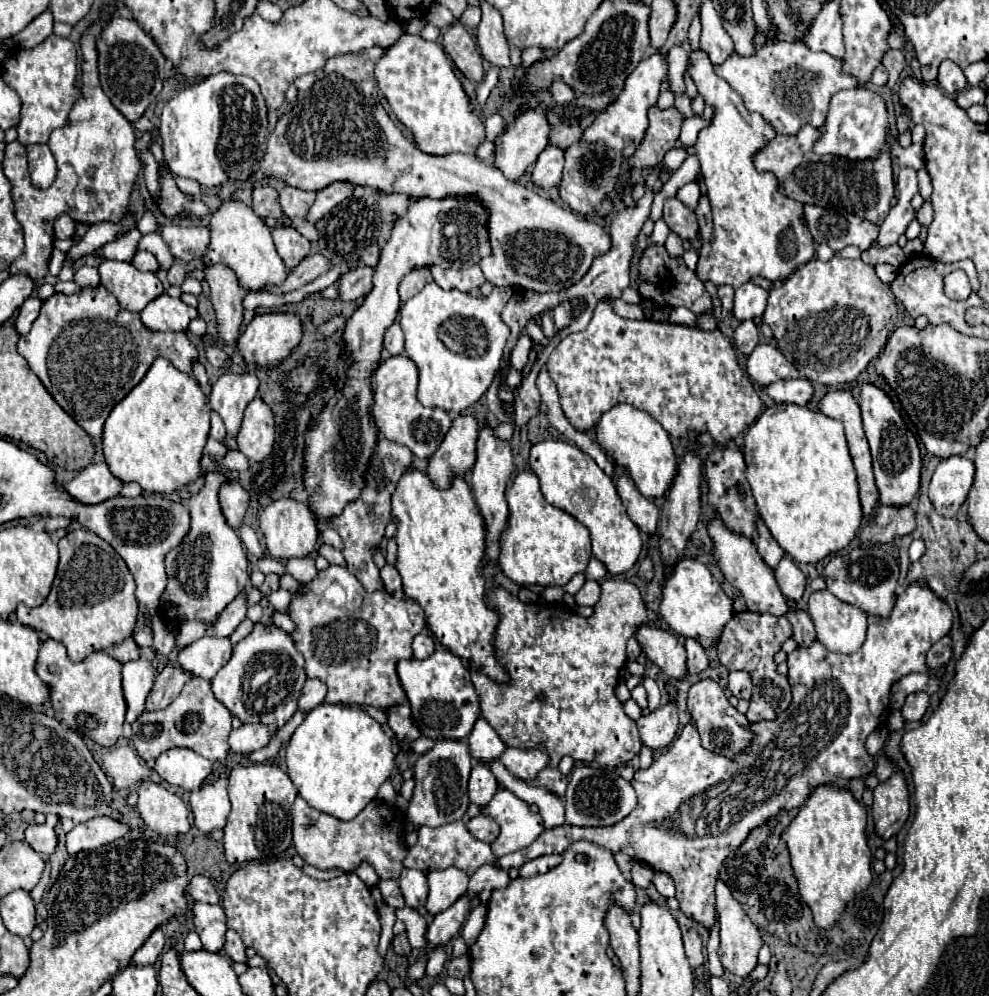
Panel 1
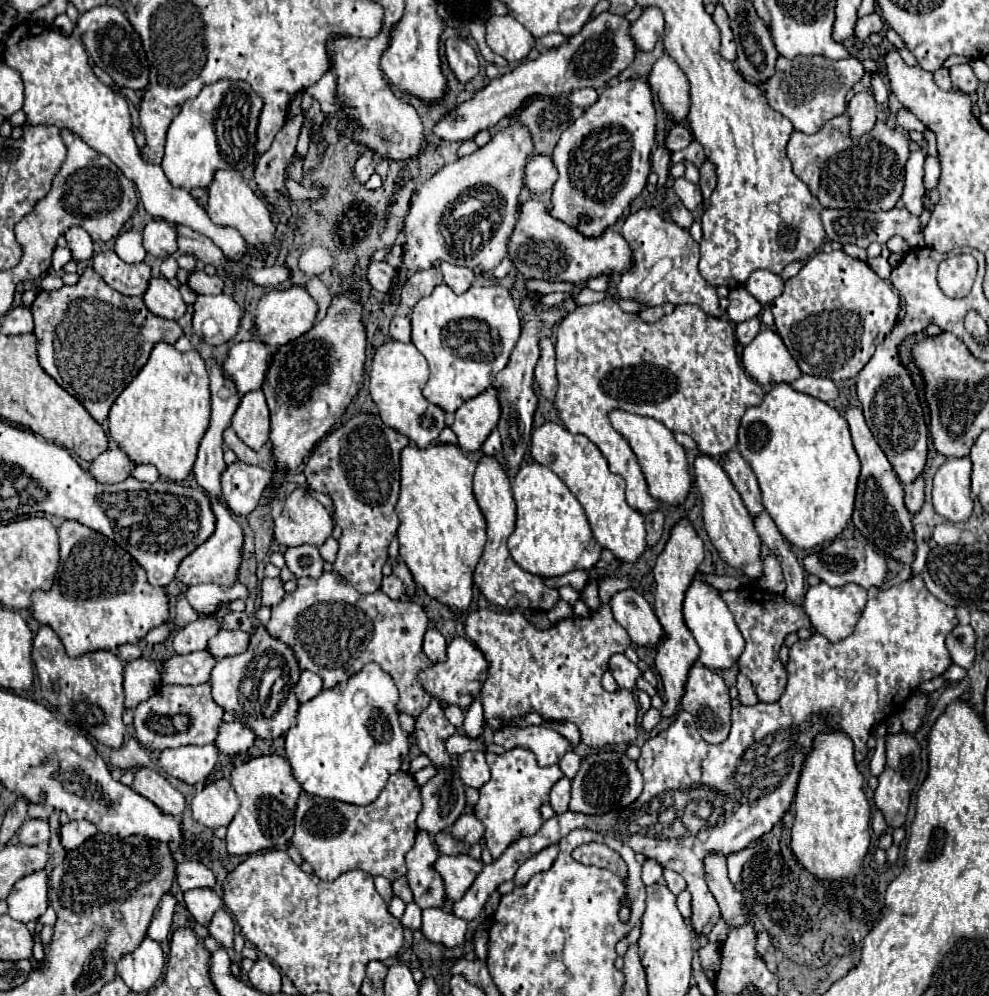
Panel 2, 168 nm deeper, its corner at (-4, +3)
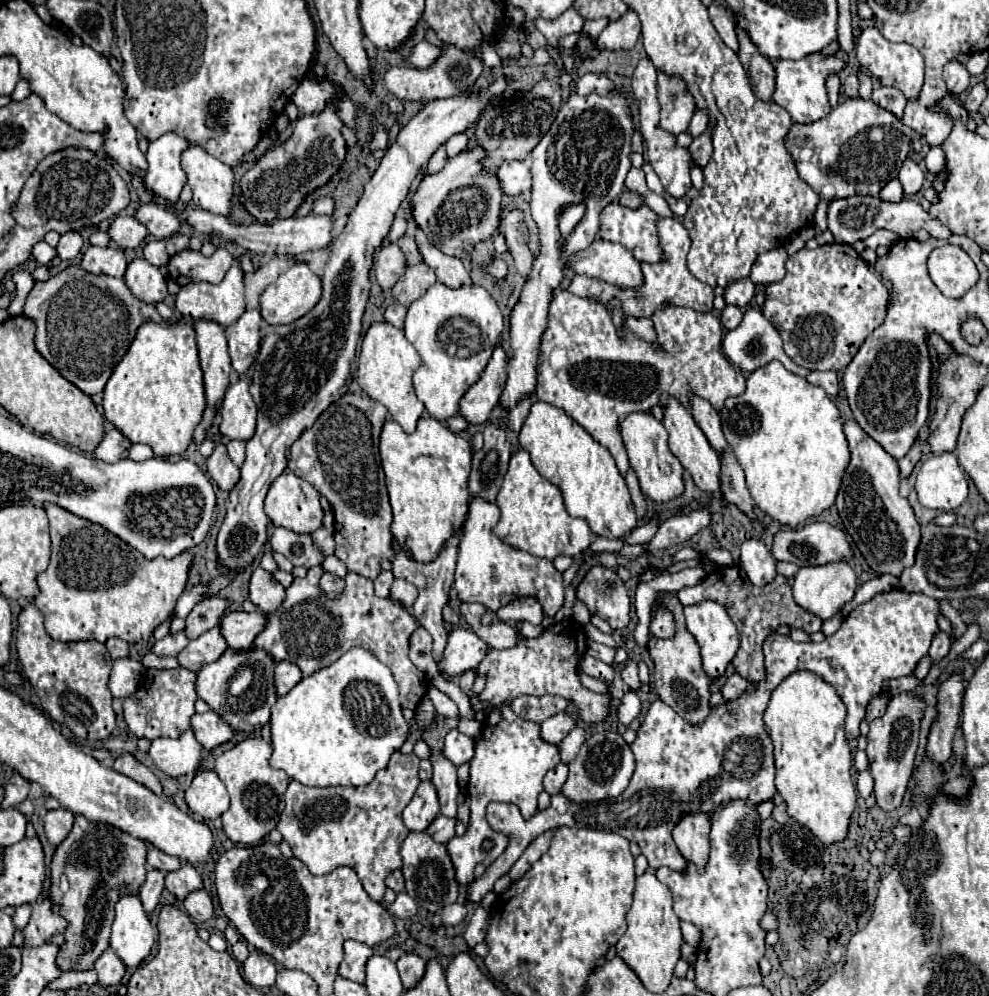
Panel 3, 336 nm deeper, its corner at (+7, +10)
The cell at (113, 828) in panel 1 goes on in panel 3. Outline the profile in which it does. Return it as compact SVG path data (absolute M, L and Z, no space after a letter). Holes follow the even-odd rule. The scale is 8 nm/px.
M55 809L55 811L47 811L45 815L45 833L51 845L59 845L63 843L63 839L69 835L73 827L73 813L67 809Z

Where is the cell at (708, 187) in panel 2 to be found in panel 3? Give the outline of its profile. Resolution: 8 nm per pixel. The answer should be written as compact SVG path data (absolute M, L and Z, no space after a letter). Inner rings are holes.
M713 123L707 125L707 129L693 139L691 143L691 153L693 153L693 159L699 167L705 167L713 155L713 145L711 145L711 131L713 131Z

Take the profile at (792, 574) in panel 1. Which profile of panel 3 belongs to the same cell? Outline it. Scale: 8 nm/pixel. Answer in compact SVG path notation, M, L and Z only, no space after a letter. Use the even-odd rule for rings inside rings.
M745 539L741 545L741 569L747 573L753 585L769 585L777 571L775 571L775 559L771 551L765 547L759 539Z

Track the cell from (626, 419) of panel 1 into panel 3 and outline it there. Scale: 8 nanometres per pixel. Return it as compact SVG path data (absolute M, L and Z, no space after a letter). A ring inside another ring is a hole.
M631 413L621 423L621 435L629 453L629 463L641 481L641 491L645 497L663 503L683 493L683 467L679 459L669 451L667 431L661 421L657 421L651 413Z

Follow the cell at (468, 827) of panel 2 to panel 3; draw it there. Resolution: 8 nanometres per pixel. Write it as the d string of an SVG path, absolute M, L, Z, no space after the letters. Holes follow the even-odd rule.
M439 815L439 817L427 827L425 833L429 833L437 843L447 843L447 841L451 841L451 839L455 837L455 819Z

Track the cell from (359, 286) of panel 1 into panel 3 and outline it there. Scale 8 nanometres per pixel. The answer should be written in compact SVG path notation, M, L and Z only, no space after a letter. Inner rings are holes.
M397 243L381 247L377 263L375 263L377 283L383 289L391 289L405 275L405 267L407 267L407 261L403 251L397 247Z

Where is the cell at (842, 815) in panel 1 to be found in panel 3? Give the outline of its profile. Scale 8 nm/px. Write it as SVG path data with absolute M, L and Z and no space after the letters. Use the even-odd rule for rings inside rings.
M795 671L785 677L775 689L763 713L765 731L773 741L773 755L775 755L775 769L777 769L777 791L787 803L787 813L801 825L809 827L813 835L823 841L825 845L833 841L841 841L847 835L849 817L855 809L857 791L851 781L851 753L847 739L843 735L843 723L847 717L845 703L837 695L837 691L825 683L819 675L811 671Z

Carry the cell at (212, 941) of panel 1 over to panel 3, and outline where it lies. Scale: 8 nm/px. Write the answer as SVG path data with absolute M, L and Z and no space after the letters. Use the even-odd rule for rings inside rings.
M183 863L177 871L169 871L165 877L165 887L179 899L183 901L191 891L197 891L203 887L201 875L197 873L195 867Z

